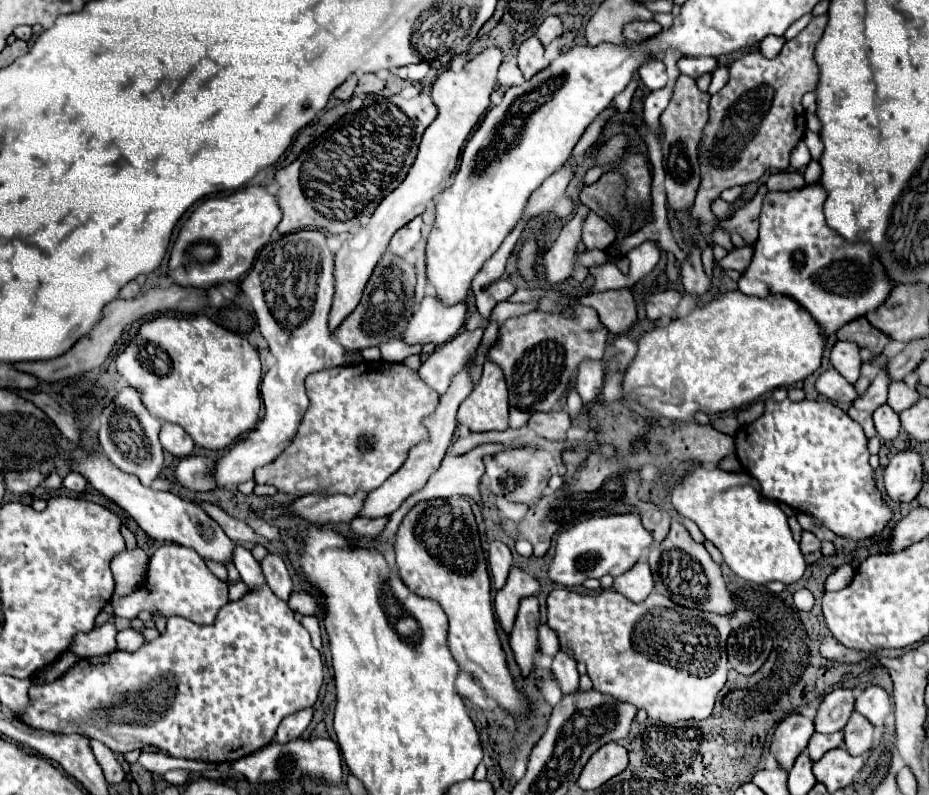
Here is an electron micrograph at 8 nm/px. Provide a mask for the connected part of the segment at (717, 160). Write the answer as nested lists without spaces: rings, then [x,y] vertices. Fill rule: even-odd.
[[[827,14],[815,16],[807,28],[793,40],[787,40],[783,50],[771,60],[763,58],[759,52],[751,52],[731,64],[729,84],[711,96],[709,122],[699,142],[701,184],[691,210],[695,220],[715,220],[709,204],[719,198],[721,190],[759,180],[773,168],[789,168],[791,150],[807,130],[801,98],[817,86],[817,62],[813,52],[823,36],[827,20]]]

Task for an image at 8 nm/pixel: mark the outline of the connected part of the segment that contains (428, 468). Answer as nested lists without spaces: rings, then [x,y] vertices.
[[[465,364],[451,378],[451,384],[449,384],[447,392],[443,396],[439,396],[439,406],[435,408],[435,412],[431,416],[427,416],[427,420],[425,420],[427,430],[429,430],[429,438],[423,444],[417,444],[417,448],[411,448],[409,458],[403,464],[403,468],[399,468],[399,472],[395,472],[395,476],[391,476],[391,480],[387,480],[387,484],[379,486],[375,492],[369,492],[369,496],[365,500],[365,506],[361,510],[361,516],[379,518],[379,516],[393,514],[401,506],[403,500],[407,500],[413,492],[417,492],[417,490],[421,490],[425,486],[429,476],[441,466],[441,460],[447,454],[447,448],[449,448],[451,438],[453,438],[453,432],[457,428],[457,420],[455,420],[457,408],[471,394],[471,390],[473,390],[473,384],[471,384],[471,376],[467,376],[467,364]]]

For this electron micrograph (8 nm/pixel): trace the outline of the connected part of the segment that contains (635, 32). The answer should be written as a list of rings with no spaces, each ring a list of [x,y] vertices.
[[[639,22],[639,24],[627,24],[623,30],[625,40],[645,40],[647,36],[657,36],[661,32],[661,26],[657,22]]]

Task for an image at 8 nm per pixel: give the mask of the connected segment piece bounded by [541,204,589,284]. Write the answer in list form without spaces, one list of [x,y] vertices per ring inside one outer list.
[[[579,206],[575,216],[563,226],[559,238],[553,242],[549,250],[543,252],[541,256],[541,266],[545,270],[545,278],[551,284],[557,284],[561,280],[571,278],[573,274],[573,264],[575,264],[575,250],[581,240],[581,224],[585,216],[589,214],[587,206]]]

